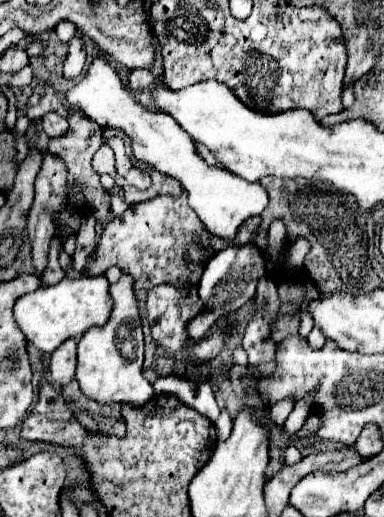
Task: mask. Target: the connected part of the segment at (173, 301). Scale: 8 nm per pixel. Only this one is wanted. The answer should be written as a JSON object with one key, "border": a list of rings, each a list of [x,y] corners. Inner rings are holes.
{"border":[[[160,284],[154,290],[150,290],[146,298],[146,314],[152,328],[152,336],[162,348],[166,348],[168,354],[178,354],[178,350],[186,346],[188,340],[186,320],[196,316],[202,310],[204,310],[204,302],[198,296],[198,285],[176,288],[170,284]]]}

